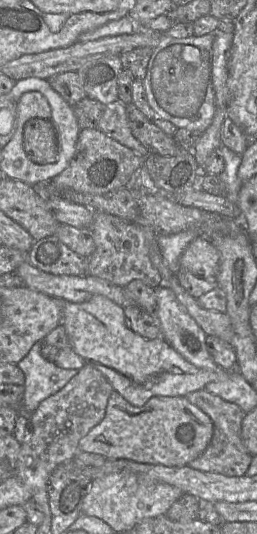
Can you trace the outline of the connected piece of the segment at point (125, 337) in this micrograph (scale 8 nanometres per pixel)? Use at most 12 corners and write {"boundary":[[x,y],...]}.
{"boundary":[[102,295],[62,302],[72,350],[131,405],[211,373],[129,327]]}

